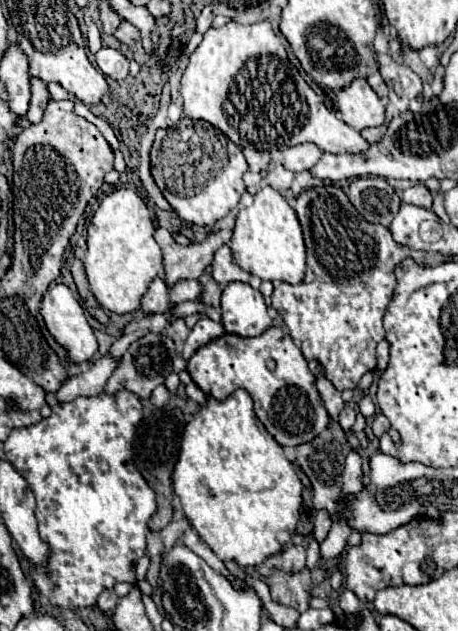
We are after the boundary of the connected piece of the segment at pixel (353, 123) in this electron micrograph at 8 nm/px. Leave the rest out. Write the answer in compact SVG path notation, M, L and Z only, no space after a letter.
M361 77L353 79L351 85L337 89L335 99L337 99L337 109L341 113L341 119L357 131L365 127L379 127L385 121L383 101Z

